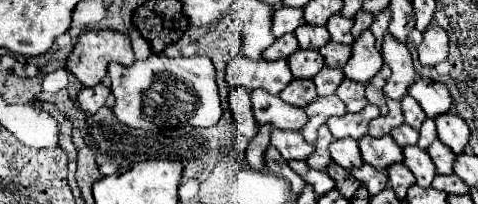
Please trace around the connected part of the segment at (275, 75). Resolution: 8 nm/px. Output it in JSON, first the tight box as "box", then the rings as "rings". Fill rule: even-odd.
{"box":[225,54,293,94],"rings":[[[239,54],[227,64],[225,80],[229,86],[241,86],[247,90],[263,88],[269,94],[279,94],[293,80],[293,74],[287,60],[251,60]]]}

